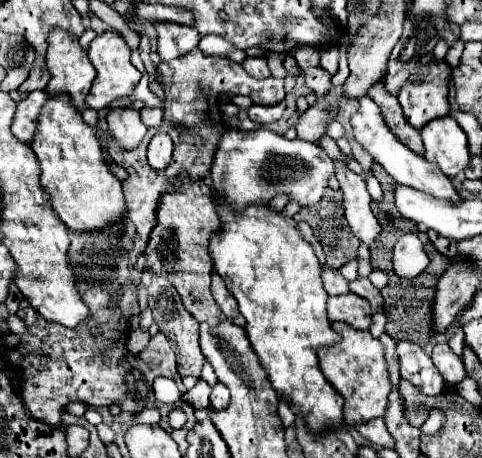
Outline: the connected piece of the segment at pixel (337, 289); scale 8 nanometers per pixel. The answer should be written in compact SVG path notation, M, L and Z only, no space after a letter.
M324 268L322 270L322 280L324 280L324 288L326 288L328 296L340 296L344 292L350 292L348 290L348 280L338 270Z

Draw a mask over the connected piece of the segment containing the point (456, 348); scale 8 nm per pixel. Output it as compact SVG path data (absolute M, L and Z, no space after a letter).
M461 327L456 328L456 334L452 336L452 340L448 340L448 344L450 344L450 348L452 348L452 352L456 356L462 356L462 350L464 350L464 332Z

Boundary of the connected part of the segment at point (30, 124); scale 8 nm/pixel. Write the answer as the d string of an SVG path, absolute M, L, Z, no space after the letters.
M36 90L30 92L22 102L18 102L14 124L12 124L12 132L16 134L18 140L32 142L32 136L38 128L38 116L46 100L48 100L46 90Z

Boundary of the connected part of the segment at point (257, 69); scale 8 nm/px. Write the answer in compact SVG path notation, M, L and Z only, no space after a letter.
M246 58L242 62L242 68L254 78L268 78L270 76L270 70L266 66L266 58Z

